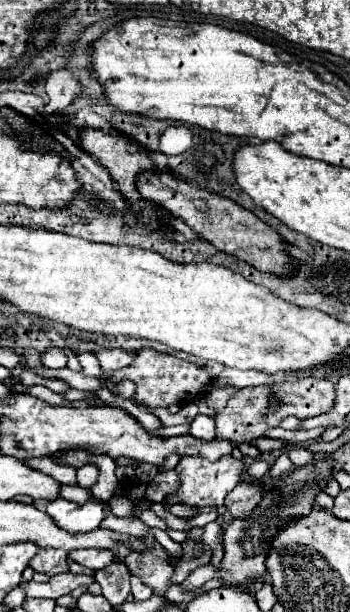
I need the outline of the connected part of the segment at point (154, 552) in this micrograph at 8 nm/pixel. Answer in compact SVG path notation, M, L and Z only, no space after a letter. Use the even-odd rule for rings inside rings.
M151 533L141 537L141 541L145 543L145 551L129 553L125 559L121 559L121 563L127 565L131 575L137 575L143 583L147 583L153 589L153 595L165 595L165 591L171 587L175 567L169 561L167 551Z

